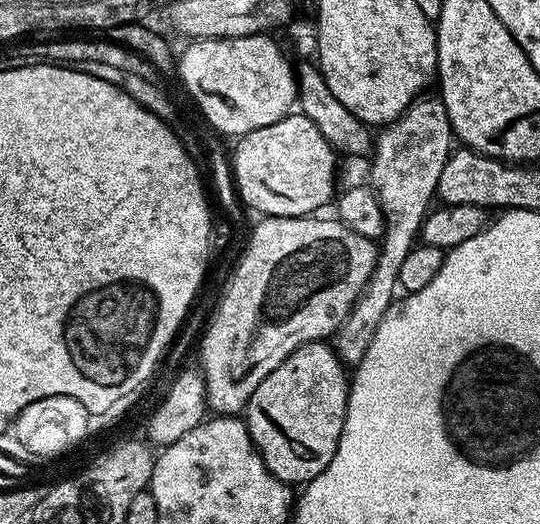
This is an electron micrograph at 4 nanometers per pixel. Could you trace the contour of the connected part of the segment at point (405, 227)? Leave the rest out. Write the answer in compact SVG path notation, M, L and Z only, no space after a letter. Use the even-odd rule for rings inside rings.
M424 95L413 101L408 106L408 110L397 121L392 121L389 125L385 125L379 130L378 136L374 141L374 148L370 158L370 164L372 164L370 188L376 194L378 203L384 212L384 235L378 241L376 262L370 279L364 284L364 289L358 295L350 315L346 315L346 319L334 334L336 353L345 366L348 367L359 365L360 360L366 355L366 351L386 315L386 311L394 304L392 292L397 292L400 283L398 271L402 267L402 259L406 259L406 255L410 255L410 251L417 244L420 224L424 222L425 217L430 212L430 206L433 204L431 201L434 201L436 197L438 179L442 179L442 167L448 162L448 155L454 149L452 124L446 115L444 102L440 100L439 96L428 96Z

